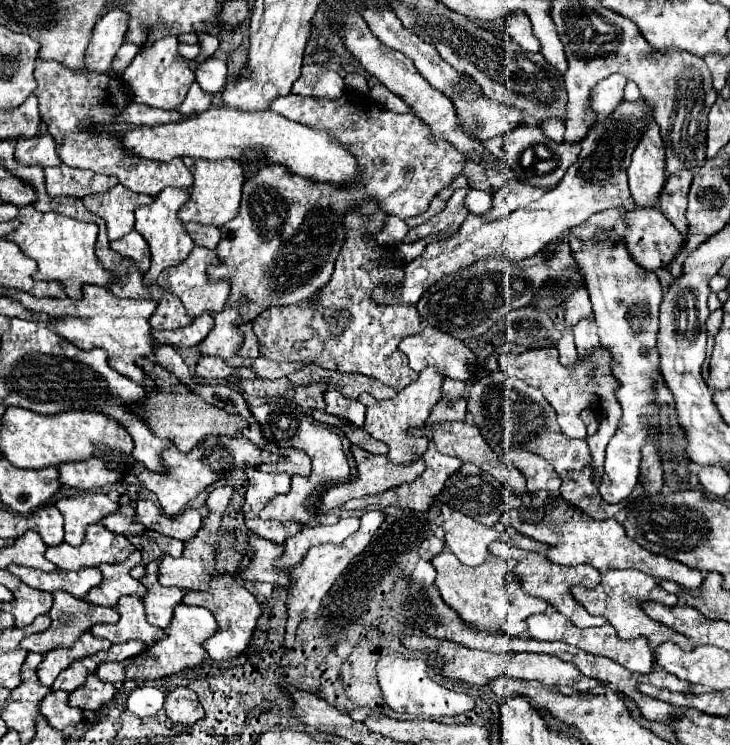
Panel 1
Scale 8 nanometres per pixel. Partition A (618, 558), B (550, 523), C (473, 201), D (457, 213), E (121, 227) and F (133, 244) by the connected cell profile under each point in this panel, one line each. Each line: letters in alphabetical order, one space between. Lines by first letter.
A B
C
D
E
F

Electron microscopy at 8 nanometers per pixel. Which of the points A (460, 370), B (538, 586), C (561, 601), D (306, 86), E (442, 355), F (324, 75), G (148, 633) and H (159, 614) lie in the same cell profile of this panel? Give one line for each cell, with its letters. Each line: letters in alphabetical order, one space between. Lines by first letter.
A E
B C
D F
G
H

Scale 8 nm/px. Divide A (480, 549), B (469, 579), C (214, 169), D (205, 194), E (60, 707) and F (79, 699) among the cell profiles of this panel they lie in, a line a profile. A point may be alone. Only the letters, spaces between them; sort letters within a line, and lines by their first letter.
A
B
C D
E
F

